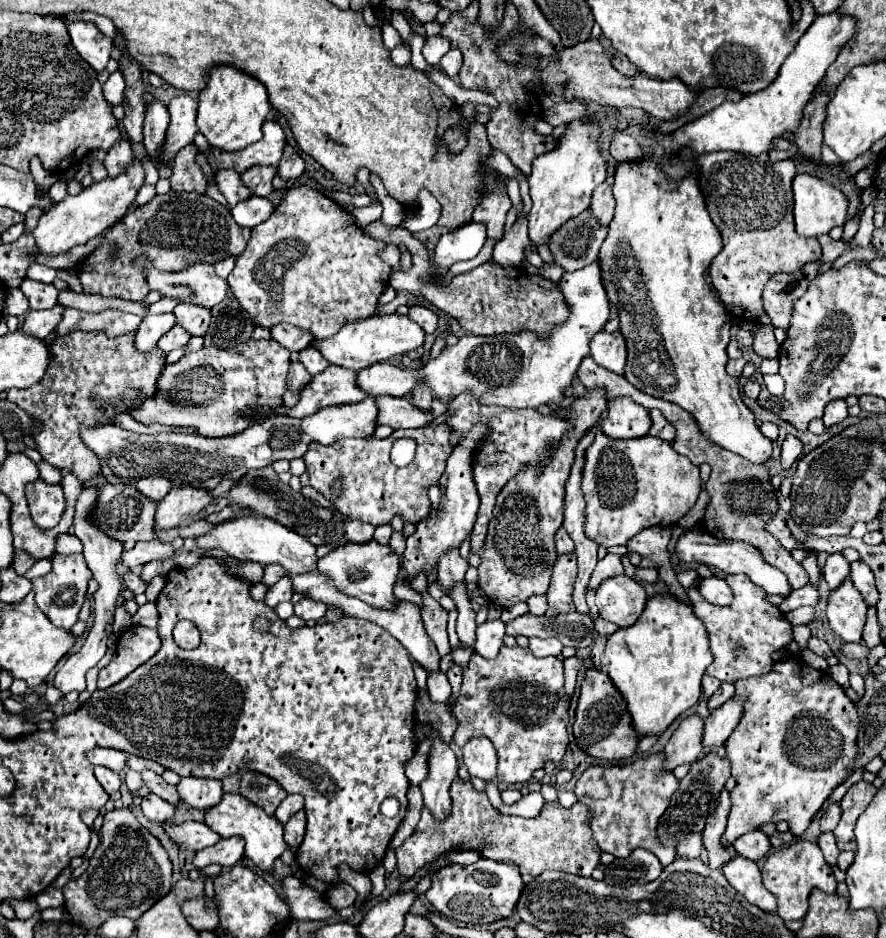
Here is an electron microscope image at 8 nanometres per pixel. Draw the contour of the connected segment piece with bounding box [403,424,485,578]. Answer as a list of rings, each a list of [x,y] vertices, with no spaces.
[[[477,424],[477,428],[471,428],[469,436],[465,436],[465,440],[461,440],[453,448],[453,454],[449,456],[445,474],[441,478],[441,492],[445,496],[445,506],[441,510],[433,512],[431,516],[427,516],[425,520],[421,520],[417,524],[415,534],[407,538],[403,568],[409,578],[413,578],[417,572],[429,574],[431,568],[439,562],[439,556],[443,552],[447,552],[449,548],[461,546],[465,536],[473,530],[480,506],[477,488],[473,484],[473,448],[477,448],[477,444],[481,444],[481,432],[485,432],[485,428],[481,428],[481,424]]]

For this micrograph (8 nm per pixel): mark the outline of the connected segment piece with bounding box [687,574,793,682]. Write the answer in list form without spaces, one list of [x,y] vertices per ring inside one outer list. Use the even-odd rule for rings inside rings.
[[[729,574],[725,582],[733,590],[733,602],[729,606],[713,606],[703,600],[697,588],[687,590],[693,602],[693,610],[697,618],[703,620],[711,640],[711,652],[715,660],[707,672],[721,682],[737,682],[743,678],[767,674],[773,666],[771,654],[785,648],[793,640],[793,626],[785,620],[777,606],[767,602],[763,588],[757,588],[745,574]]]

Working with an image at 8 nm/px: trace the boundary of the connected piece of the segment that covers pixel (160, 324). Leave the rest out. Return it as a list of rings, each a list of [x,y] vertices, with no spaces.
[[[173,312],[169,314],[147,314],[141,322],[141,328],[137,330],[137,338],[135,344],[139,350],[149,350],[157,344],[157,340],[169,332],[175,326],[175,316]]]

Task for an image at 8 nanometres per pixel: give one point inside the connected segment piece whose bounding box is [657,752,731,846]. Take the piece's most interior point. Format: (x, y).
(696, 797)

